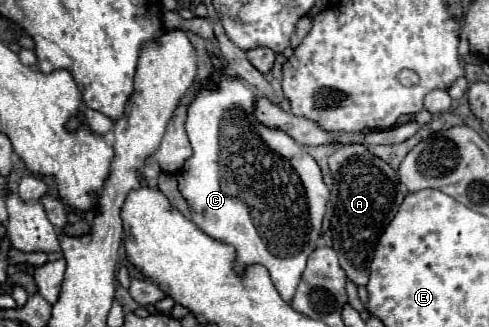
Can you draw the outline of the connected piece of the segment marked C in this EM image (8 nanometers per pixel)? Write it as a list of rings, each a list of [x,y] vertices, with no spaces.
[[[210,54],[212,74],[194,82],[194,98],[186,110],[186,136],[192,146],[192,156],[184,162],[178,176],[178,190],[190,204],[192,222],[218,242],[236,248],[234,270],[242,274],[248,266],[262,264],[284,302],[292,302],[308,256],[320,242],[322,218],[328,202],[328,188],[322,182],[322,172],[312,156],[292,140],[286,132],[268,128],[254,116],[256,92],[238,76],[232,76],[222,66],[216,54]]]

